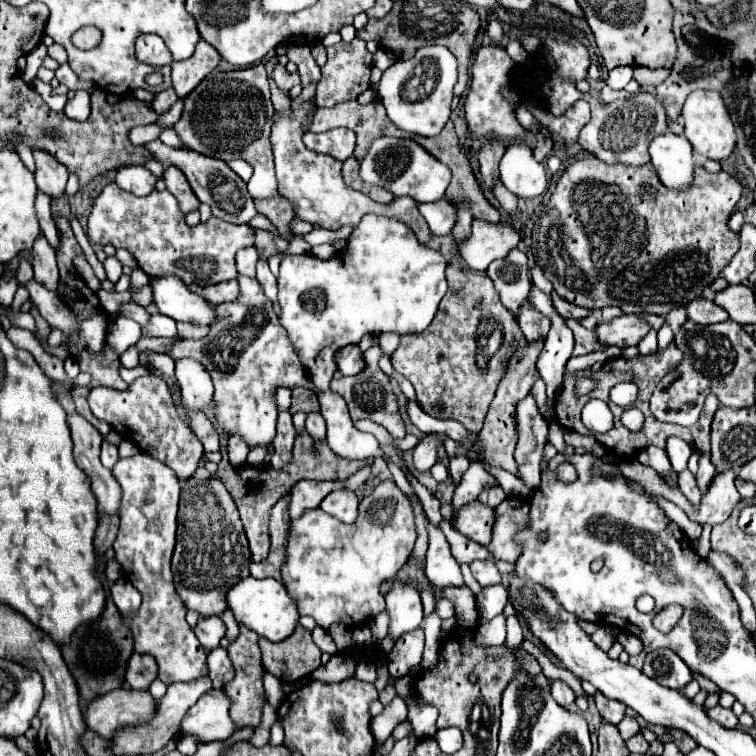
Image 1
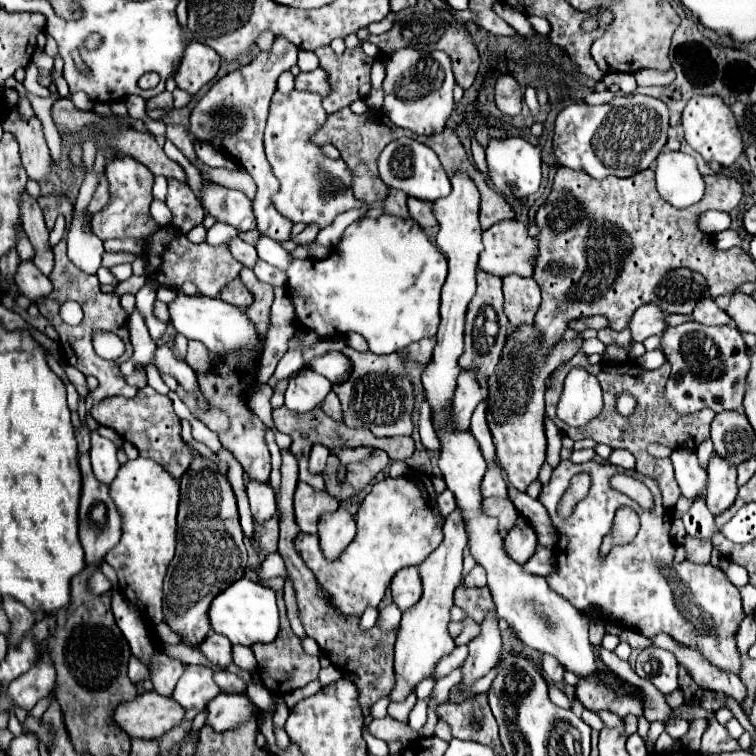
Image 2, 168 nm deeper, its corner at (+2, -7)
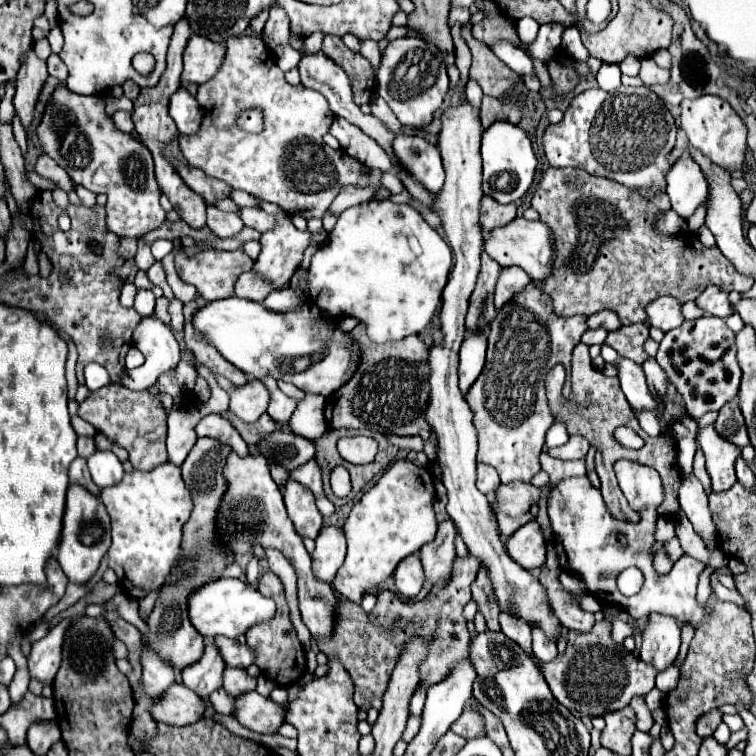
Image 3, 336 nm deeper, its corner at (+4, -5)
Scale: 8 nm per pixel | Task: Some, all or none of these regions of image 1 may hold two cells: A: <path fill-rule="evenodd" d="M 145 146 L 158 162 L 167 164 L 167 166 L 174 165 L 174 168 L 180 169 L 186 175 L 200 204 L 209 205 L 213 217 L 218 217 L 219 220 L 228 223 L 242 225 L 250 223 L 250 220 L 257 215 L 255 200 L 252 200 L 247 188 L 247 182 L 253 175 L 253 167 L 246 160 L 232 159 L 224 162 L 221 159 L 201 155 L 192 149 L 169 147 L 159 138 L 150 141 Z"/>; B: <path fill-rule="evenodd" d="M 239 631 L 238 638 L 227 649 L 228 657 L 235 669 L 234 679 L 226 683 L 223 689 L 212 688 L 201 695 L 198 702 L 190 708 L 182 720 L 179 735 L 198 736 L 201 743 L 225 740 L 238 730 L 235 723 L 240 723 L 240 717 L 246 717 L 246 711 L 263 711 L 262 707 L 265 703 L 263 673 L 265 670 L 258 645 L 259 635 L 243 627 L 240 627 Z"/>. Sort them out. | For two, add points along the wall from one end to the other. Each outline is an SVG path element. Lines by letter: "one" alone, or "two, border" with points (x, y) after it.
A: two, border (227, 162), (236, 173), (246, 182)
B: two, border (223, 689), (230, 700), (228, 713), (234, 723)

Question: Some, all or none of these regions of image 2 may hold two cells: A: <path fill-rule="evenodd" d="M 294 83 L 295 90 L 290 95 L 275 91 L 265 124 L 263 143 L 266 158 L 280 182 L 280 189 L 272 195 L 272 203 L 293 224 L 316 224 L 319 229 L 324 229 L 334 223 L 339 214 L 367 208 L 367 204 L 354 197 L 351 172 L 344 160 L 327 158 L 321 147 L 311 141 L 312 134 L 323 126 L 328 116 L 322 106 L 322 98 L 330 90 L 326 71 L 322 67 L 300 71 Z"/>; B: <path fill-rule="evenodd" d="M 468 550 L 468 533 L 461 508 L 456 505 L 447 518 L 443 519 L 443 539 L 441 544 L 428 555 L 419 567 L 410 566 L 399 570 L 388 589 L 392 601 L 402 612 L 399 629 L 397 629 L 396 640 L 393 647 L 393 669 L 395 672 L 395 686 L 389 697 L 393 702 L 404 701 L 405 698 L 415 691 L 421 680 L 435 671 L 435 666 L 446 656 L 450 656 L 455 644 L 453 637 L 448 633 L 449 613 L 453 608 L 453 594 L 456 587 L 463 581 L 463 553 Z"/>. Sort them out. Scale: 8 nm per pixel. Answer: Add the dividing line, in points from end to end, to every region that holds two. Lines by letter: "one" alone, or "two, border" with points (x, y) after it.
A: two, border (295, 90), (317, 92), (322, 97)
B: two, border (417, 567), (422, 593), (402, 613)

